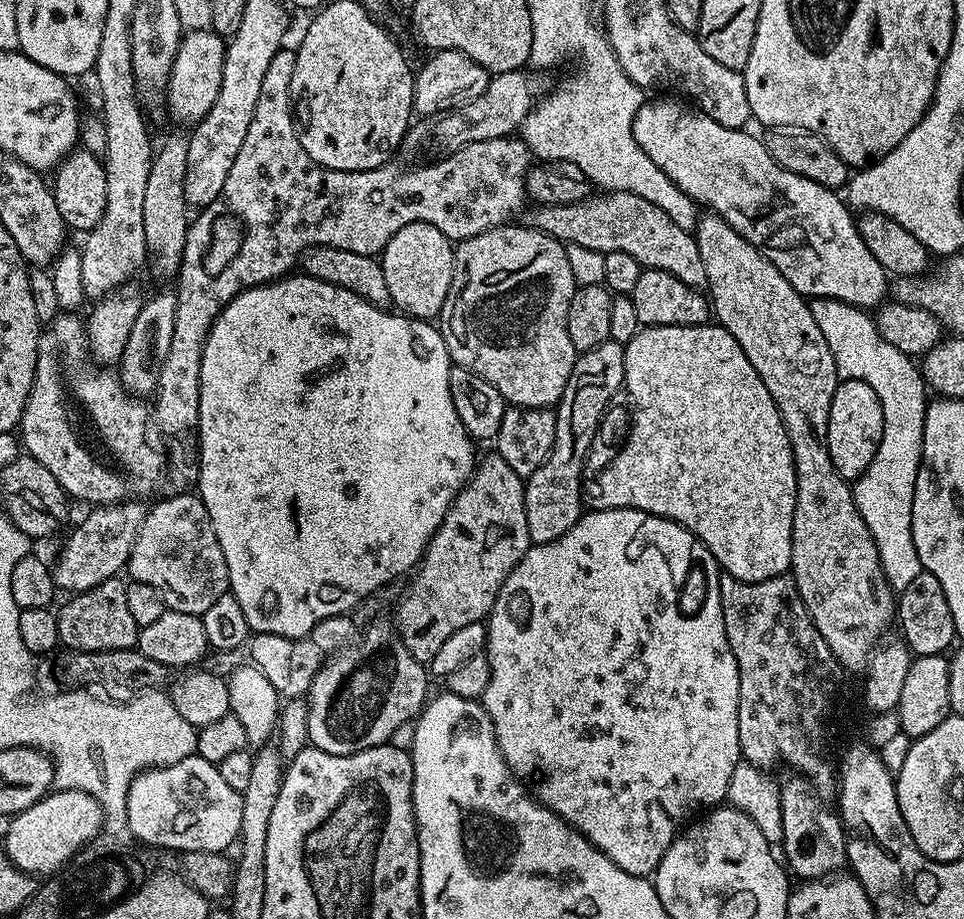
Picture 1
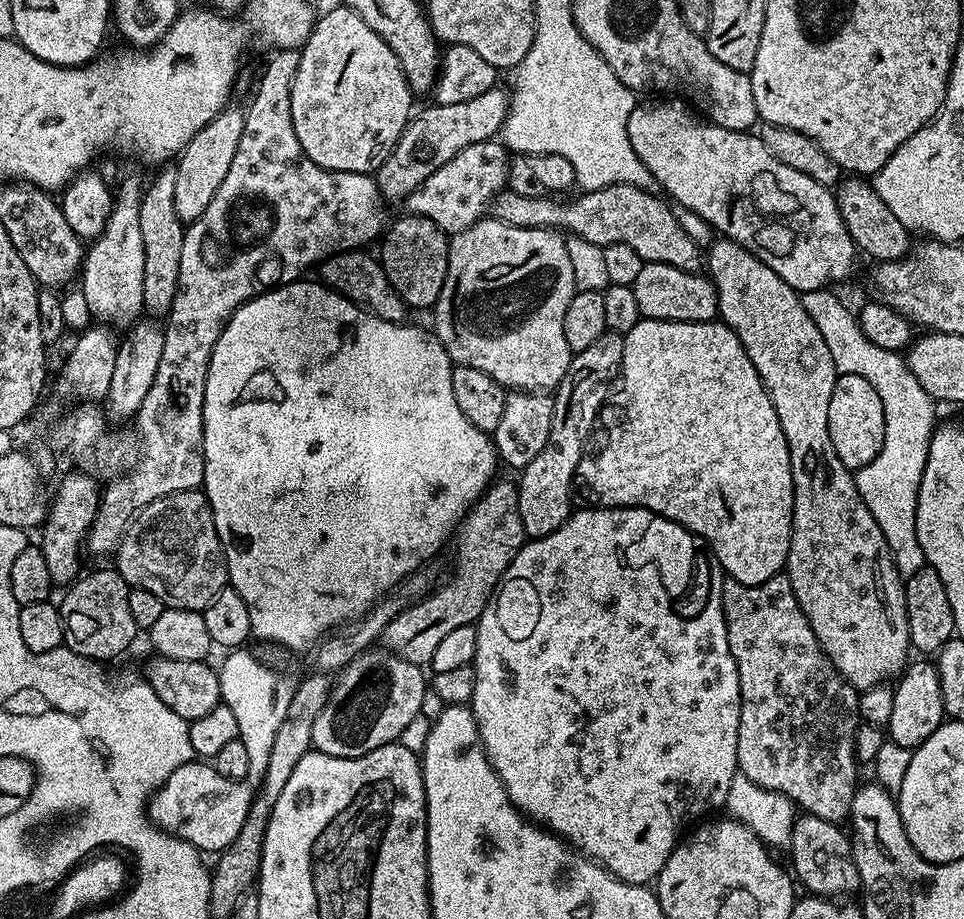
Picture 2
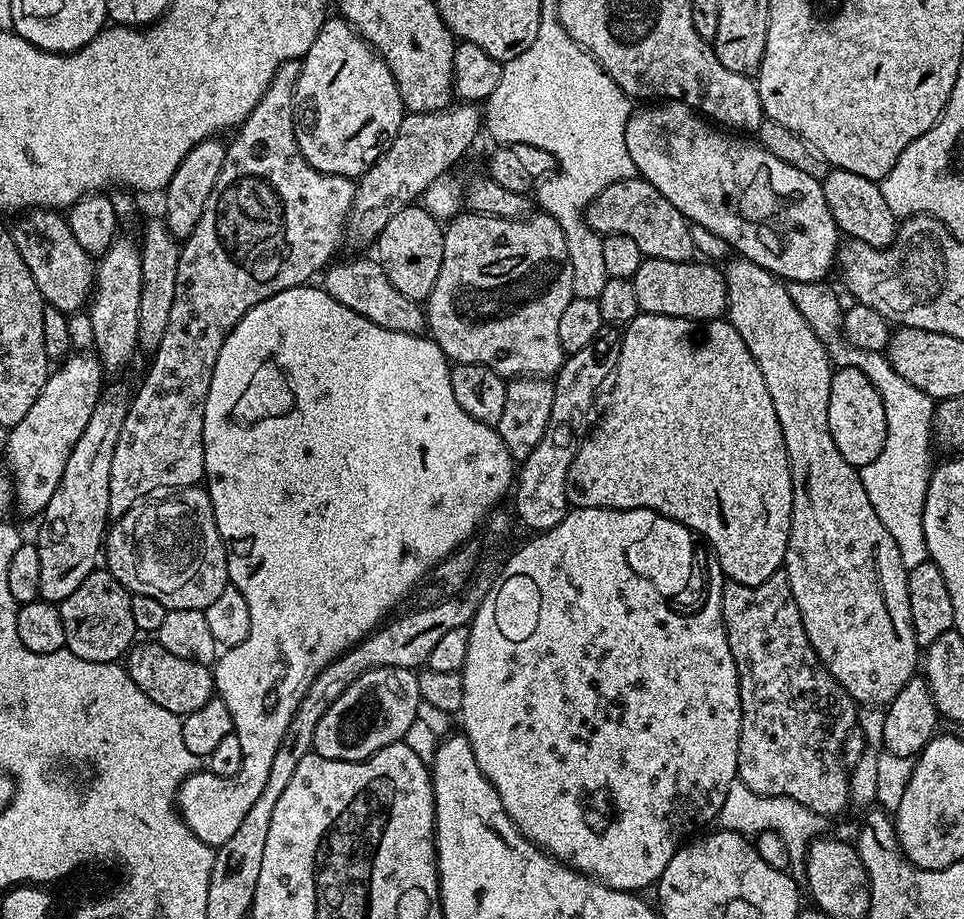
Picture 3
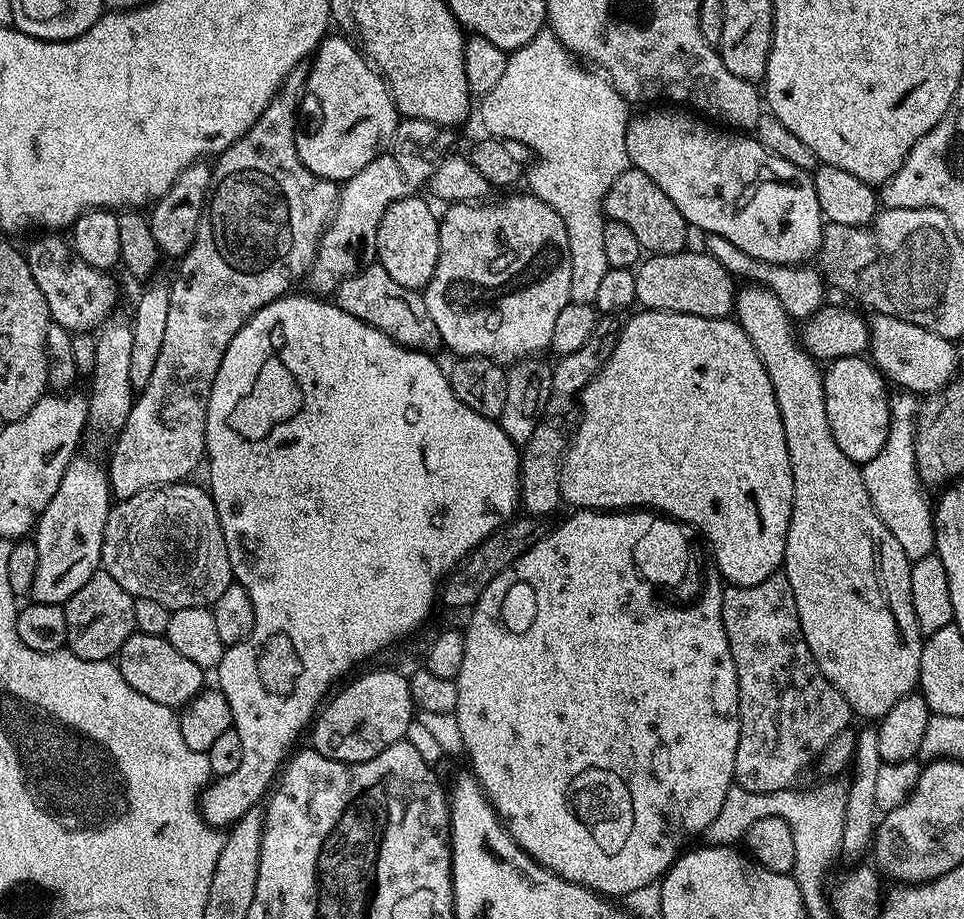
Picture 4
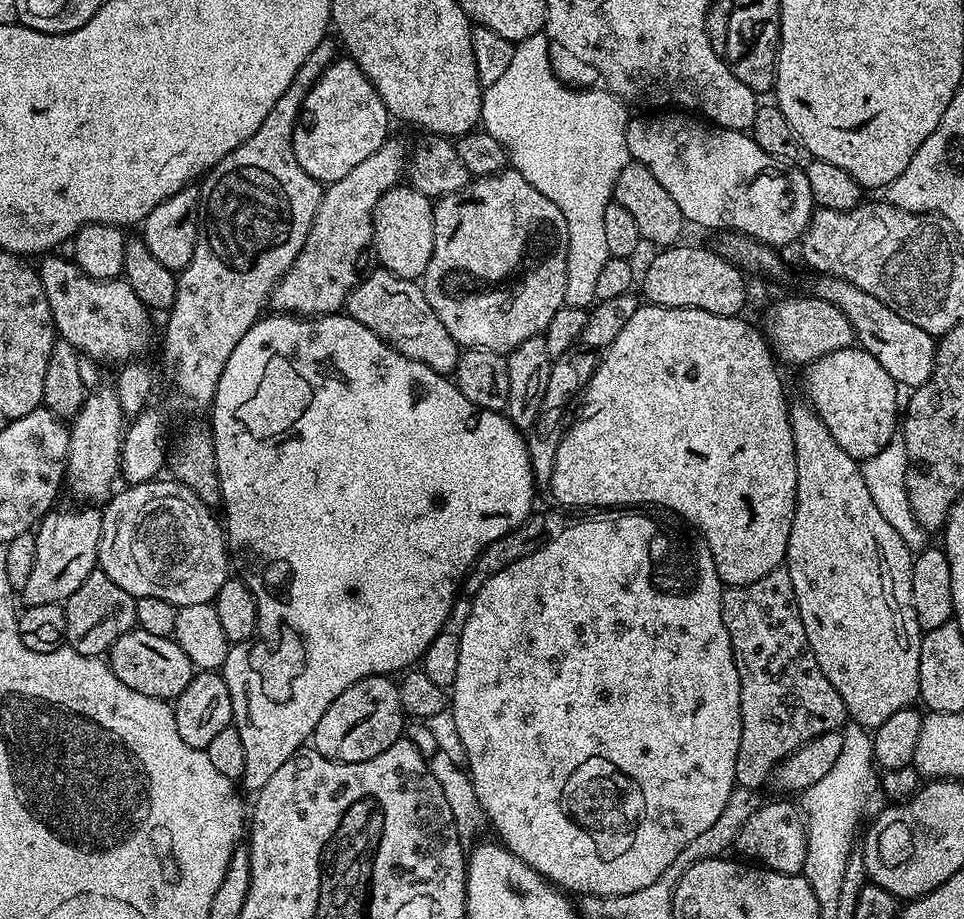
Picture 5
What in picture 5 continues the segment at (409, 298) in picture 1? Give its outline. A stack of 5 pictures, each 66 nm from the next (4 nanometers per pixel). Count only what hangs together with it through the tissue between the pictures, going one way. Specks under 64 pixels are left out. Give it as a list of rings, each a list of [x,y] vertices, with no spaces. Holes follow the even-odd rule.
[[[411,186],[391,188],[378,198],[372,215],[372,250],[375,259],[380,259],[379,267],[403,280],[419,281],[423,277],[430,266],[430,254],[434,254],[433,207],[429,197]]]

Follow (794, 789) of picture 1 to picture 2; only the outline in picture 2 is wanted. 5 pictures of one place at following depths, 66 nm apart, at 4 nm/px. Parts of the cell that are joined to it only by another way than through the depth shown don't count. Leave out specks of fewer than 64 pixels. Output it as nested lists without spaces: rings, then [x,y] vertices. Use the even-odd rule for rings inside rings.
[[[797,815],[792,827],[792,868],[795,879],[808,887],[813,896],[840,898],[843,892],[860,888],[860,875],[852,860],[852,842],[841,825],[831,824],[817,816]],[[844,831],[844,832],[843,832]],[[796,871],[796,872],[795,872]],[[800,879],[800,880],[799,880]]]

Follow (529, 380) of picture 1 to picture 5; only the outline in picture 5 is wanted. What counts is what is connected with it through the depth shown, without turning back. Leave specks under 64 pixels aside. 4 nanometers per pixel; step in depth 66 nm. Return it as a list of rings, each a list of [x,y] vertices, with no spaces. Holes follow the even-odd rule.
[[[505,170],[499,172],[497,176],[478,176],[469,179],[466,187],[457,192],[451,192],[439,197],[435,201],[432,209],[434,214],[434,254],[430,254],[430,266],[424,271],[422,277],[422,287],[426,294],[426,302],[438,314],[442,321],[442,326],[446,326],[450,338],[459,344],[461,349],[485,348],[491,352],[507,354],[513,352],[522,342],[544,333],[546,326],[550,326],[550,318],[558,314],[558,310],[564,307],[564,295],[566,294],[566,254],[568,253],[568,231],[566,230],[566,218],[562,218],[562,210],[546,198],[546,194],[541,194],[539,190],[534,190],[526,178],[515,170]]]

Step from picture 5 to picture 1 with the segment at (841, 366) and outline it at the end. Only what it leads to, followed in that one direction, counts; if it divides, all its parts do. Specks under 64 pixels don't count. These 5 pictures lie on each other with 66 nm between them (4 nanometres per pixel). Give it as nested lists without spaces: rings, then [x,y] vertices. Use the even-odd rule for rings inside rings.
[[[840,380],[834,390],[834,398],[830,402],[830,422],[826,430],[826,442],[830,462],[834,462],[834,470],[843,480],[855,482],[860,475],[874,462],[874,454],[878,454],[878,446],[882,442],[882,402],[878,402],[878,394],[866,386],[866,382],[857,380]]]

